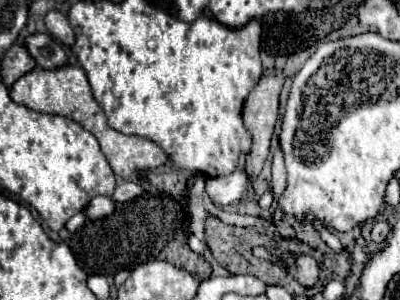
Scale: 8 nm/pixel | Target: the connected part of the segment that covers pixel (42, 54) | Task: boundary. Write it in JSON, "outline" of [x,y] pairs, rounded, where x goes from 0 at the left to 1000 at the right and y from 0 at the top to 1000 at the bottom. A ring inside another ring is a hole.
{"outline":[[[88,110],[88,117],[68,123],[63,143],[68,143],[68,163],[78,170],[78,183],[88,190],[93,217],[108,230],[128,230],[128,223],[148,223],[148,217],[168,210],[168,183],[163,183],[158,157],[128,117]]]}

